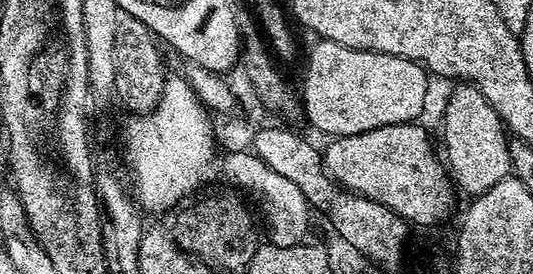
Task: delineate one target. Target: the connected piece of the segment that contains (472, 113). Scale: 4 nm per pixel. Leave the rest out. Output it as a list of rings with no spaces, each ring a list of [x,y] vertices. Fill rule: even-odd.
[[[462,82],[449,95],[445,103],[445,151],[447,169],[458,188],[461,187],[476,197],[487,193],[491,185],[499,185],[499,181],[510,178],[513,170],[511,153],[509,152],[510,136],[502,123],[499,113],[491,109],[487,97],[479,93],[479,89],[471,83]]]

